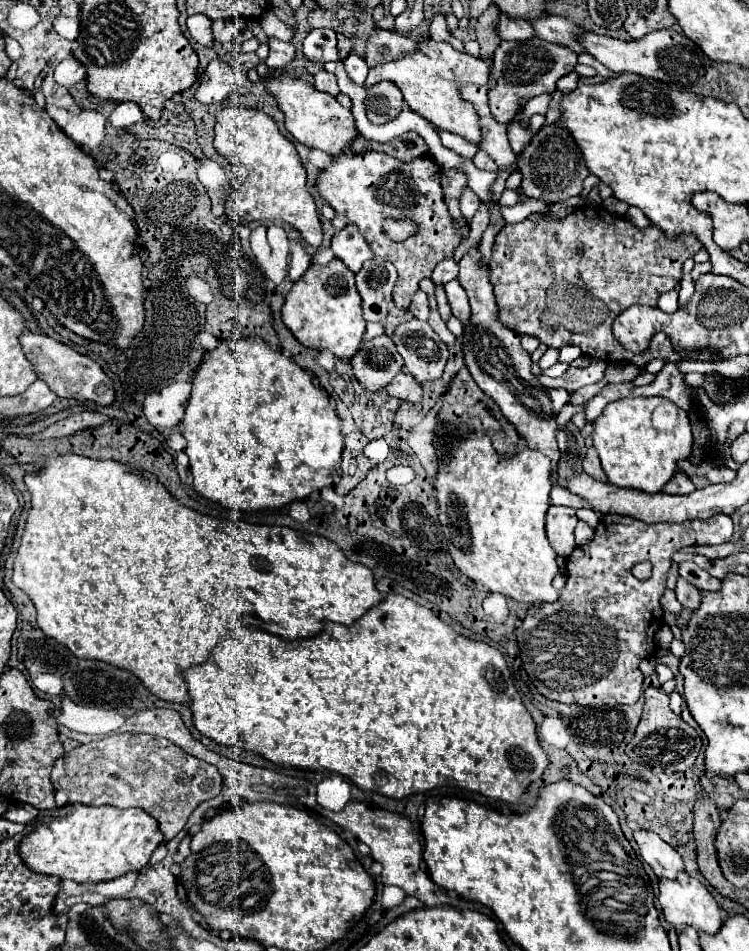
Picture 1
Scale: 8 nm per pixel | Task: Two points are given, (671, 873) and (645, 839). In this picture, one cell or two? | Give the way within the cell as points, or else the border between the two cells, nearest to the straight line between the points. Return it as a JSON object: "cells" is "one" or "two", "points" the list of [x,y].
{"cells":"one","points":[[672,871]]}

